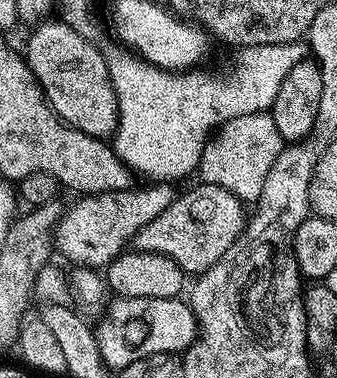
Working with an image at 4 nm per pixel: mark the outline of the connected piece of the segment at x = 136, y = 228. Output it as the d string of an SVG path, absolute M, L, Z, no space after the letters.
M151 182L146 185L148 188L135 188L128 186L120 192L97 192L94 196L80 195L75 198L68 208L62 209L59 223L53 229L53 244L67 260L72 260L72 265L90 268L92 270L102 269L111 263L120 252L124 251L134 241L136 234L141 230L141 226L149 226L165 206L169 206L175 201L177 192L170 183Z

